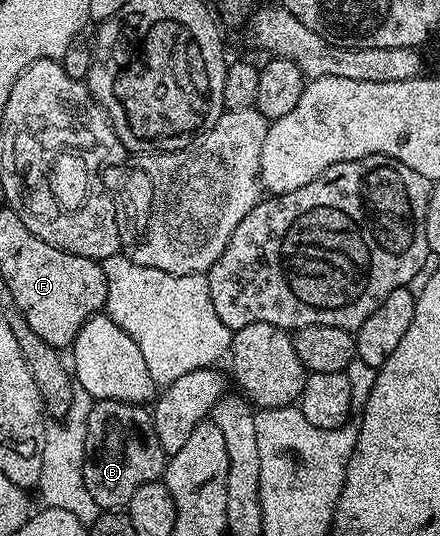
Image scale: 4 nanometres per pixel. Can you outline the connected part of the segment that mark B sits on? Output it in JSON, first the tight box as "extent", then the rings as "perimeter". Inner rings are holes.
{"extent":[82,400,167,510],"perimeter":[[[99,400],[92,405],[86,422],[85,465],[82,474],[87,490],[101,510],[124,509],[139,486],[160,481],[164,477],[166,463],[167,453],[163,446],[159,446],[153,413],[148,407],[118,400]]]}

